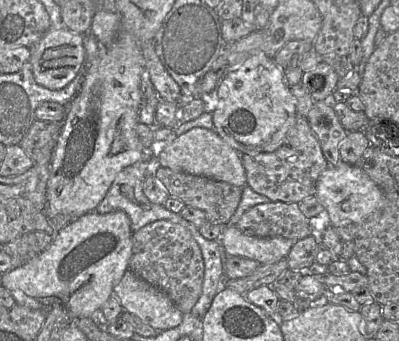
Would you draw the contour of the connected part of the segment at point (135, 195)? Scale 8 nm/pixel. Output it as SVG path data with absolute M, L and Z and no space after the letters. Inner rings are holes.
M134 165L125 167L116 175L110 189L96 207L95 212L99 214L106 214L119 210L125 212L130 219L130 227L133 233L154 221L168 220L183 226L191 233L191 235L199 235L202 239L206 240L206 238L200 234L199 228L184 219L180 213L174 213L161 204L152 203L143 192L144 180L145 178L143 178L138 167L134 167Z

